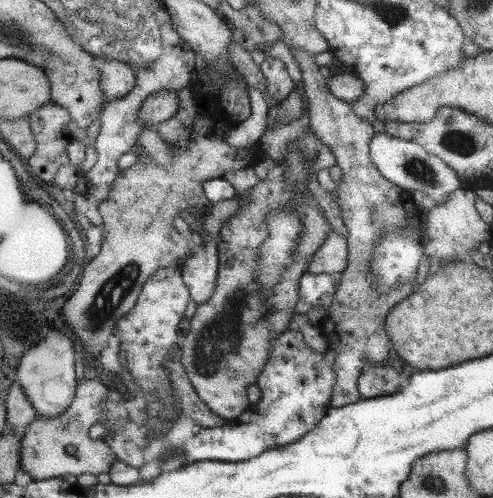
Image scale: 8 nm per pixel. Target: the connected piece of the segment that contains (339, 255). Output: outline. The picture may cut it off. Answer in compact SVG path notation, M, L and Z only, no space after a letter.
M329 229L324 241L311 255L307 263L306 272L311 274L335 274L341 272L346 265L347 245L346 239Z

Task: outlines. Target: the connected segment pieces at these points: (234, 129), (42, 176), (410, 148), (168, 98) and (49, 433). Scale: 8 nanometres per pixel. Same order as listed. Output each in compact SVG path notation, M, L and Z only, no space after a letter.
M249 88L250 115L241 122L227 128L223 140L233 148L243 148L246 152L258 142L266 128L268 102L257 88Z
M53 103L44 104L28 114L35 150L26 159L29 171L38 179L52 184L60 166L68 164L68 112Z
M373 133L368 142L371 162L379 174L401 188L403 191L418 190L424 195L427 205L440 204L449 194L460 190L464 185L457 178L456 172L435 155L429 154L420 144L412 140L398 139L383 133Z
M160 90L144 98L136 112L136 120L156 126L174 116L178 111L176 93L177 90Z
M100 376L93 379L82 379L75 388L75 397L69 409L55 417L33 419L19 434L22 452L19 453L18 466L33 481L48 478L59 478L65 474L105 474L116 456L105 445L101 437L91 439L87 434L89 428L98 422L101 416L100 402L107 396L109 387Z

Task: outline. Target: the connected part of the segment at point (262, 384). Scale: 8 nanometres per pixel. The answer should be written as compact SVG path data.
M288 326L282 333L273 335L268 342L269 354L255 385L260 390L258 403L237 420L218 427L199 429L198 433L186 439L182 446L175 448L187 463L197 461L241 462L255 458L263 451L297 442L304 434L313 430L325 417L328 410L331 389L335 385L335 373L323 353L316 353L303 341L295 326Z

